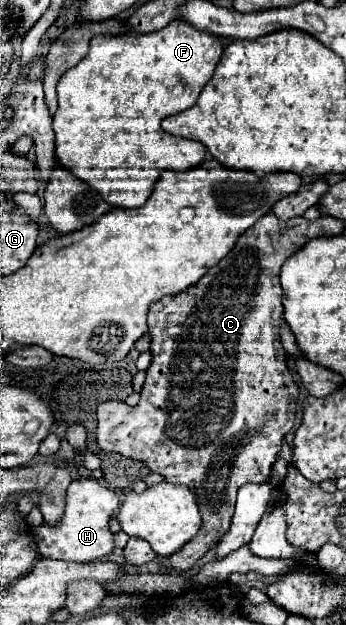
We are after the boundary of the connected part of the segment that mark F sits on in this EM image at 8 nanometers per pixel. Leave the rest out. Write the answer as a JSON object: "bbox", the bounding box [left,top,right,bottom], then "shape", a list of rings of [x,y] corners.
{"bbox":[53,19,223,207],"shape":[[[175,19],[153,33],[129,33],[119,37],[95,35],[89,43],[89,53],[65,71],[57,85],[59,109],[57,117],[53,117],[57,159],[61,159],[65,169],[77,171],[73,175],[101,193],[113,207],[141,207],[151,195],[161,171],[187,171],[203,163],[205,155],[199,155],[201,147],[185,145],[185,139],[171,137],[161,129],[161,121],[195,105],[201,89],[213,77],[221,55],[223,45],[217,35],[199,31],[183,19]]]}

